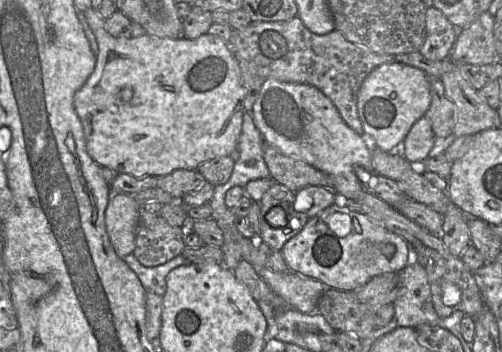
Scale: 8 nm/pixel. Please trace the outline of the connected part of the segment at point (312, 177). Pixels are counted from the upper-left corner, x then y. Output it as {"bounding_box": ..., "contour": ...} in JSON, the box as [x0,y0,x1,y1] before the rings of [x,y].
{"bounding_box":[263,142,333,192],"contour":[[[264,142],[263,156],[274,182],[295,192],[306,186],[333,189],[332,179],[308,163],[284,155],[279,149]]]}

